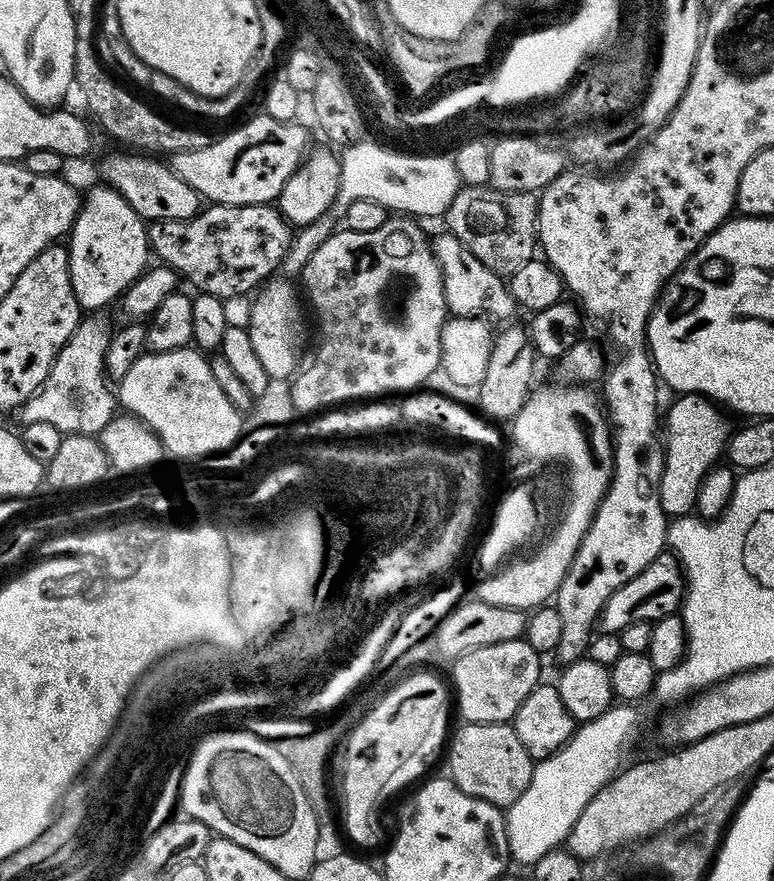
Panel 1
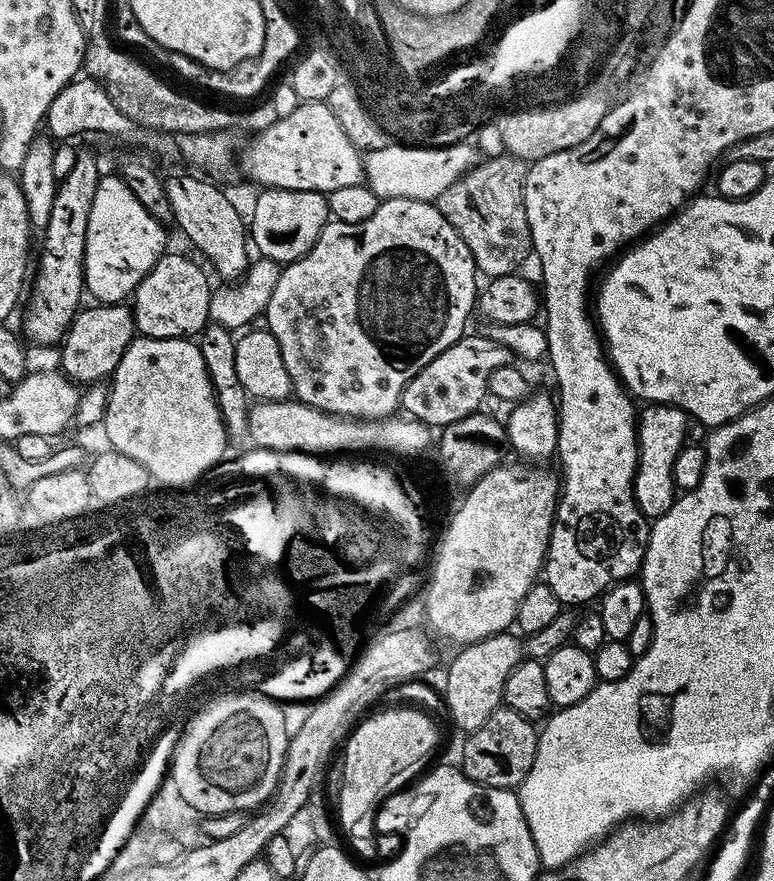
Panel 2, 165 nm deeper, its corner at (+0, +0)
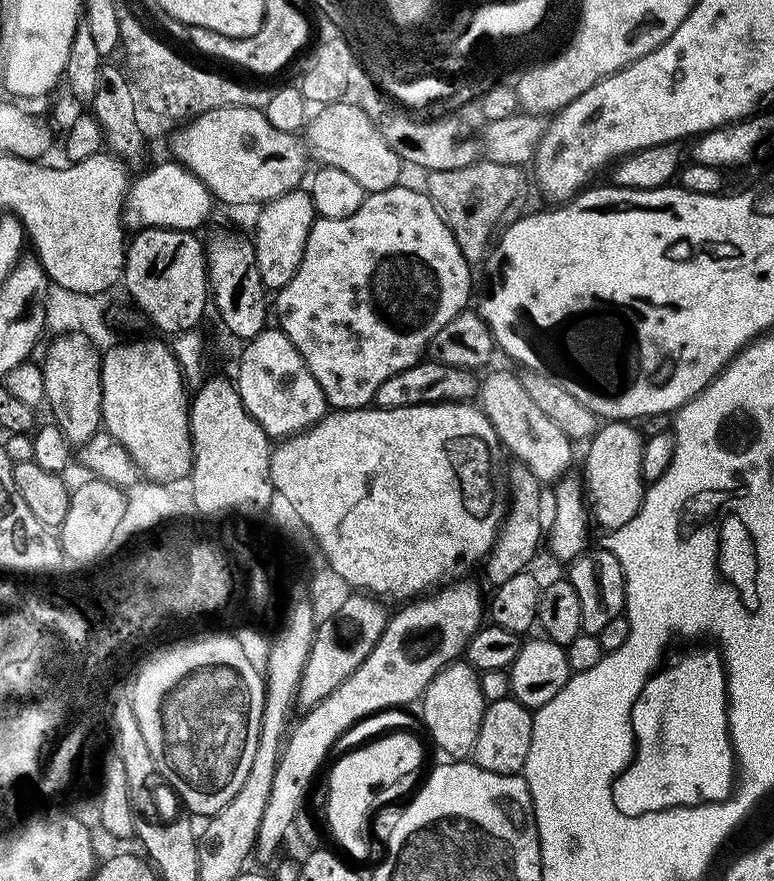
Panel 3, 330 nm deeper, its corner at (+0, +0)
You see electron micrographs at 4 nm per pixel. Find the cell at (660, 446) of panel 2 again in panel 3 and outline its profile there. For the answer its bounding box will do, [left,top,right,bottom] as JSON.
[582,420,646,530]

